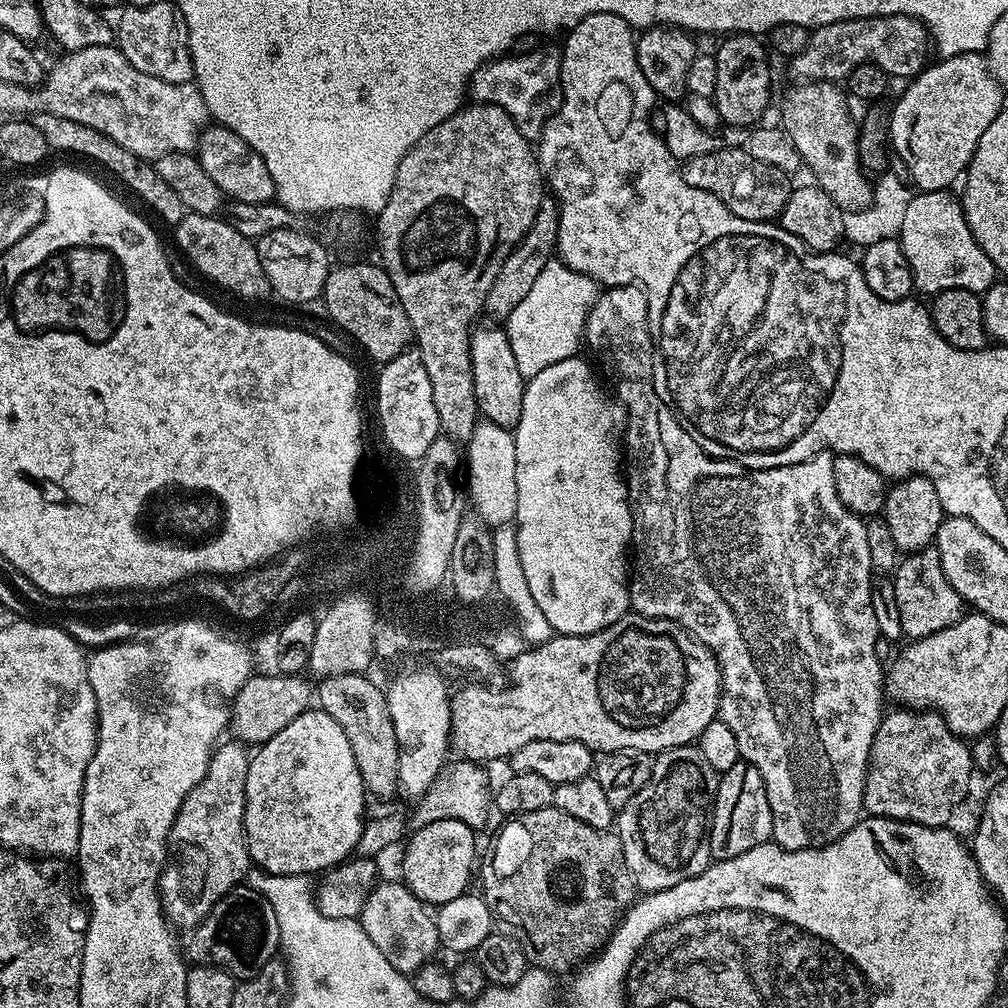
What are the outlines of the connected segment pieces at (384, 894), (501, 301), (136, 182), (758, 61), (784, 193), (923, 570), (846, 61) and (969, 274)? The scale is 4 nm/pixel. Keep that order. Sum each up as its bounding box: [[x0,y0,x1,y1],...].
[[358,882,441,974],[484,198,560,318],[31,112,186,226],[712,34,772,130],[680,148,794,221],[891,546,966,641],[791,16,930,82],[898,189,996,296]]

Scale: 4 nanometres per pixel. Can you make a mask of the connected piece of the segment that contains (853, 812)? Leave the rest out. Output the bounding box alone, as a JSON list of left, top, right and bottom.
[583,284,886,852]

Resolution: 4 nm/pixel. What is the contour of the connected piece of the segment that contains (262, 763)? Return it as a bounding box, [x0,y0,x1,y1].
[244,710,365,876]

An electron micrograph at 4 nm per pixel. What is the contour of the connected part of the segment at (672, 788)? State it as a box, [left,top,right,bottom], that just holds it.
[618,747,720,893]

